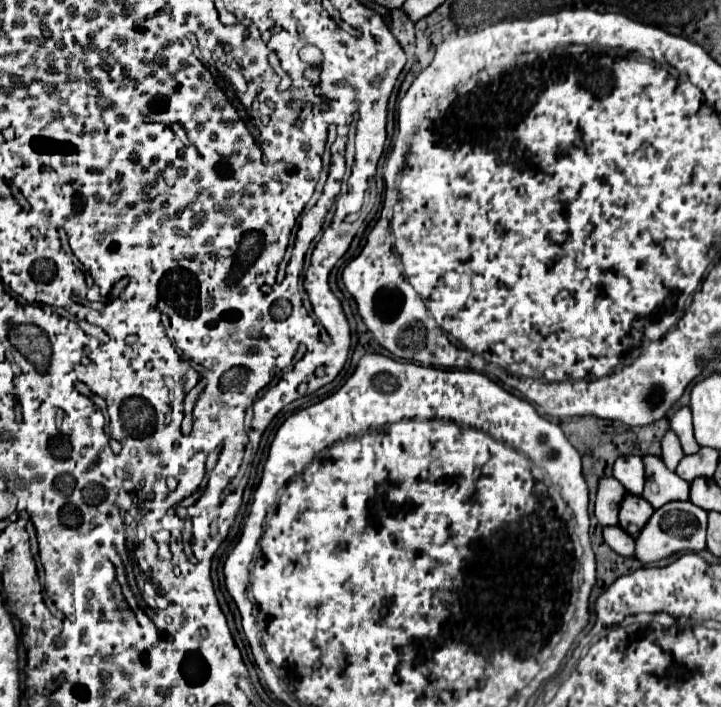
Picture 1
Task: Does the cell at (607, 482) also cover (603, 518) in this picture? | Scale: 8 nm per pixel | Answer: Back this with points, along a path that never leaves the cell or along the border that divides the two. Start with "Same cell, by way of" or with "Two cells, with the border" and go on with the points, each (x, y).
Same cell, by way of (603, 500)

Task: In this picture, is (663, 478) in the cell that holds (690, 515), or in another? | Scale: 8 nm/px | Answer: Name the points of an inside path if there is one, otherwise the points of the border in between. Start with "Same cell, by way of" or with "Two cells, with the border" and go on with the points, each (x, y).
Two cells, with the border (655, 510), (660, 509), (660, 507), (663, 507), (664, 505), (666, 505), (666, 503), (690, 500)

